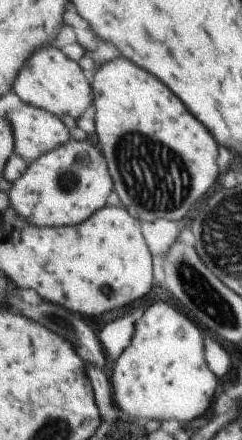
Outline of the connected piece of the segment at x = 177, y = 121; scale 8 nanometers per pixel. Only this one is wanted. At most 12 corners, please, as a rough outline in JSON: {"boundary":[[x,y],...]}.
{"boundary":[[129,59],[93,76],[121,205],[181,221],[219,179],[219,145]]}

